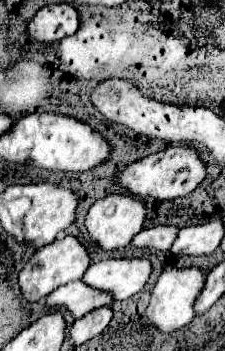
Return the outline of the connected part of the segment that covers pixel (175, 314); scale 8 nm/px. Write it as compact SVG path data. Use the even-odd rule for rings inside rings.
M190 266L190 268L170 268L164 270L152 290L152 298L150 298L150 306L146 310L148 320L160 330L160 332L174 332L182 326L186 326L188 322L192 322L192 318L196 316L194 312L194 302L200 296L202 288L204 288L204 280L206 280L206 272L198 266Z

